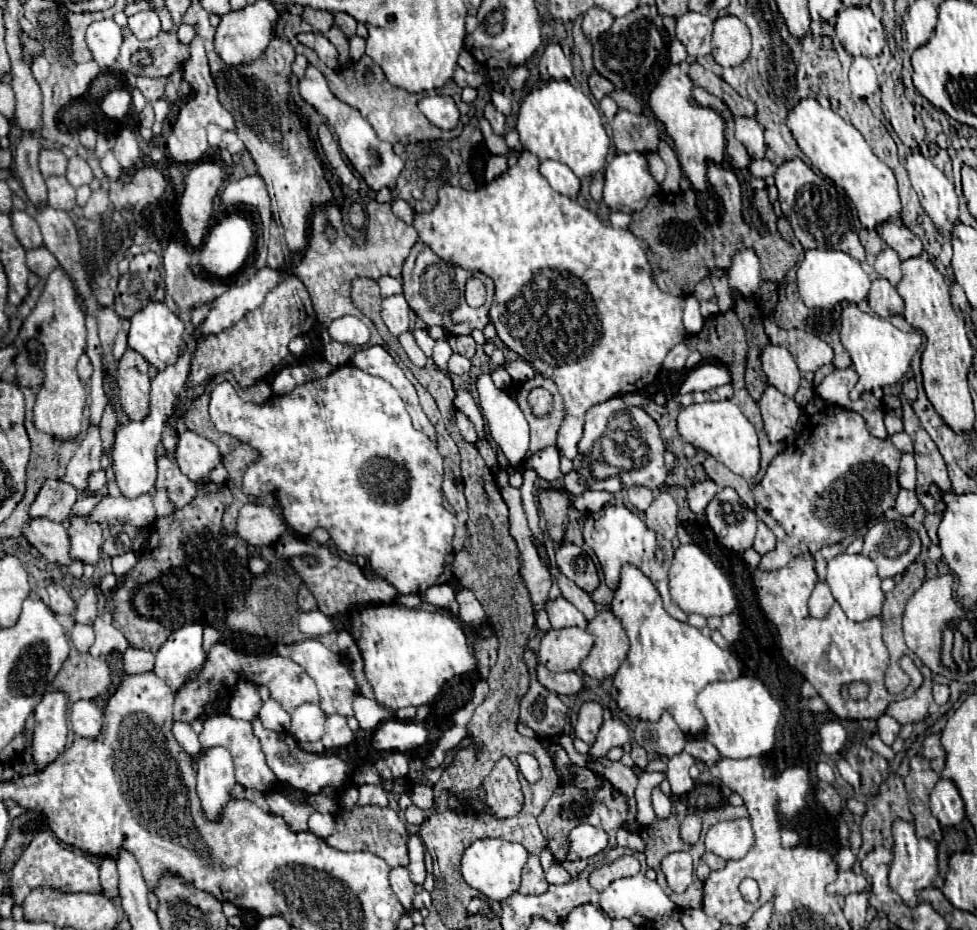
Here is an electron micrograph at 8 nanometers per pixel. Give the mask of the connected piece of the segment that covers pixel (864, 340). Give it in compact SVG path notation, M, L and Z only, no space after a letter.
M845 304L841 312L841 342L851 354L853 366L859 374L859 382L851 390L851 400L857 400L863 392L897 384L911 366L915 352L921 346L919 332L901 332L889 319L879 318L867 312L861 312L857 304Z

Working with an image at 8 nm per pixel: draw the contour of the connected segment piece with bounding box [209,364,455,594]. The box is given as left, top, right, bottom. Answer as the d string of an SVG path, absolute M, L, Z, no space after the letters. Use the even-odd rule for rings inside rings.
M345 364L345 366L339 366L335 372L331 372L325 378L301 384L291 394L271 396L267 404L257 406L257 404L243 402L229 382L221 382L211 392L209 414L211 414L211 420L213 420L213 424L215 424L215 428L219 432L231 434L231 436L239 438L241 442L245 442L251 448L261 452L261 460L257 464L249 466L249 470L243 476L243 492L245 494L253 494L253 496L263 496L267 492L275 492L275 496L279 498L281 510L283 510L283 518L287 520L287 524L297 534L309 536L315 528L325 528L339 551L350 556L362 555L369 558L369 562L373 564L373 570L383 580L387 580L397 590L397 594L417 594L417 592L421 594L427 588L431 588L435 584L445 584L445 582L449 582L453 578L453 556L455 556L455 552L453 552L451 540L453 540L455 531L455 516L443 508L443 492L441 488L443 458L441 458L441 454L437 450L437 444L433 440L429 440L429 436L425 436L423 432L419 432L419 430L415 430L411 426L411 418L407 414L405 402L401 400L399 392L391 384L387 384L385 380L375 378L375 376L355 368L355 366ZM341 520L347 520L347 526L341 523Z

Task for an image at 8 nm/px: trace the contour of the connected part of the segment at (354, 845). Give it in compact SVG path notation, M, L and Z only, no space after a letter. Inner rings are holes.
M355 804L351 810L343 810L337 814L337 826L335 832L327 838L327 844L349 852L349 850L369 850L377 856L381 856L389 866L407 866L409 856L407 856L407 840L409 834L405 830L405 824L397 816L395 810L391 808L379 808L379 806L359 806Z

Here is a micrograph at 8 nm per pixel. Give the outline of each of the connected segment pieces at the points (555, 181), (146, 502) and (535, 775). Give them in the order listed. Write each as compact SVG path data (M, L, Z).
M545 160L539 166L539 172L549 180L551 188L567 198L577 198L581 192L581 180L571 172L569 166L553 160Z
M147 492L137 498L125 498L123 494L117 498L107 496L89 518L99 524L133 524L137 528L151 526L155 522L155 492Z
M523 760L523 766L519 766L519 770L523 772L525 780L531 782L531 784L535 784L535 782L539 780L539 776L541 776L541 772L539 772L539 762L537 762L537 760Z

